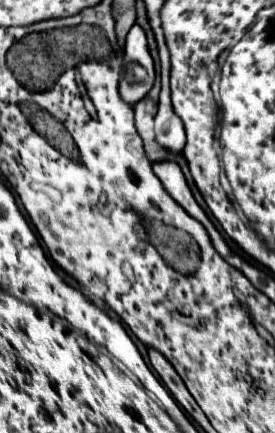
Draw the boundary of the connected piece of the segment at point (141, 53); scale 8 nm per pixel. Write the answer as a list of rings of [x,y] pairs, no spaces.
[[[135,24],[127,34],[127,44],[125,44],[125,60],[119,78],[121,98],[129,104],[139,102],[151,90],[153,80],[155,80],[155,70],[147,46],[147,34],[139,24]]]

